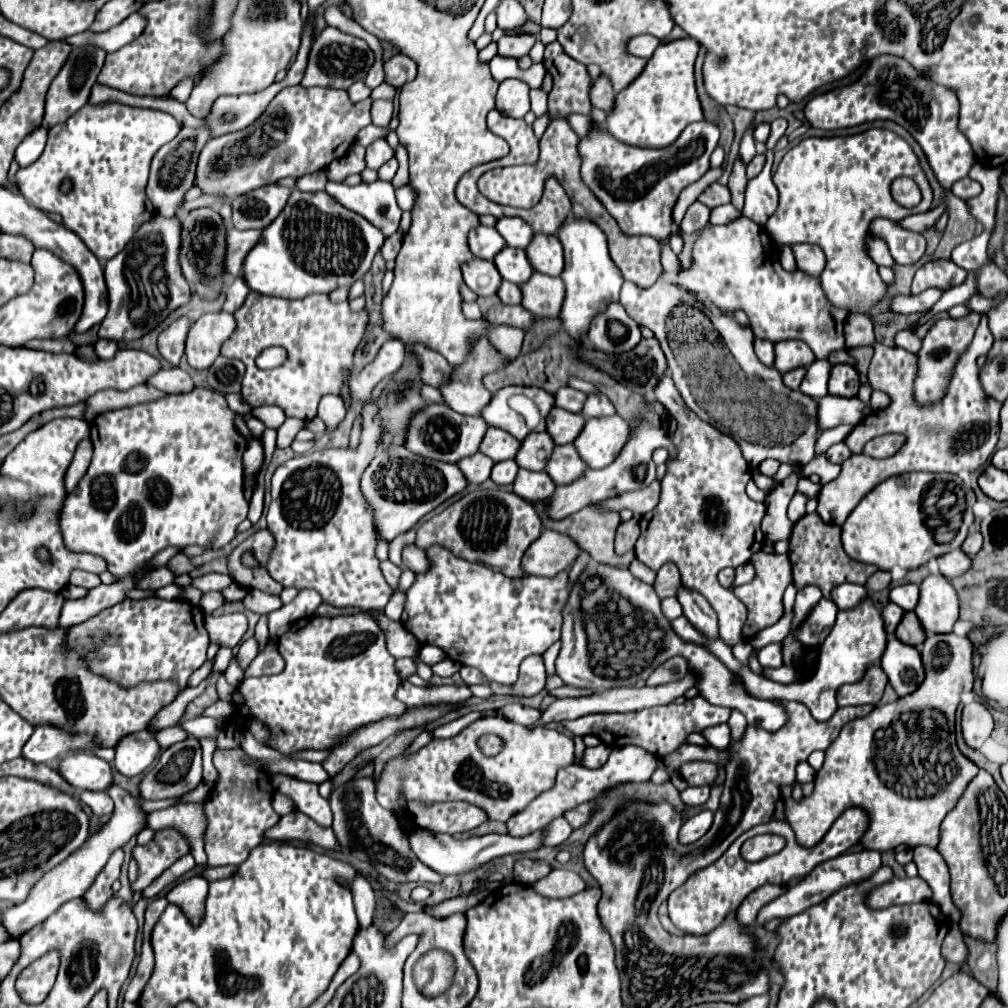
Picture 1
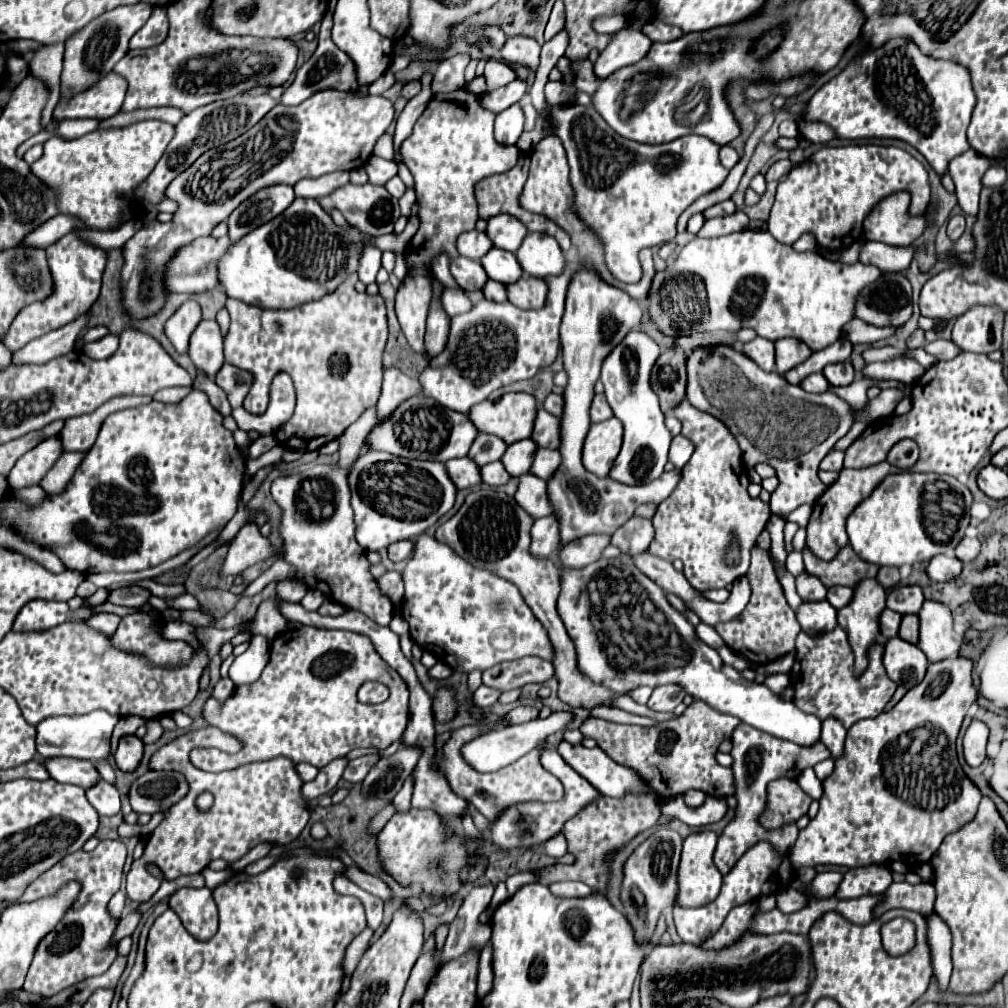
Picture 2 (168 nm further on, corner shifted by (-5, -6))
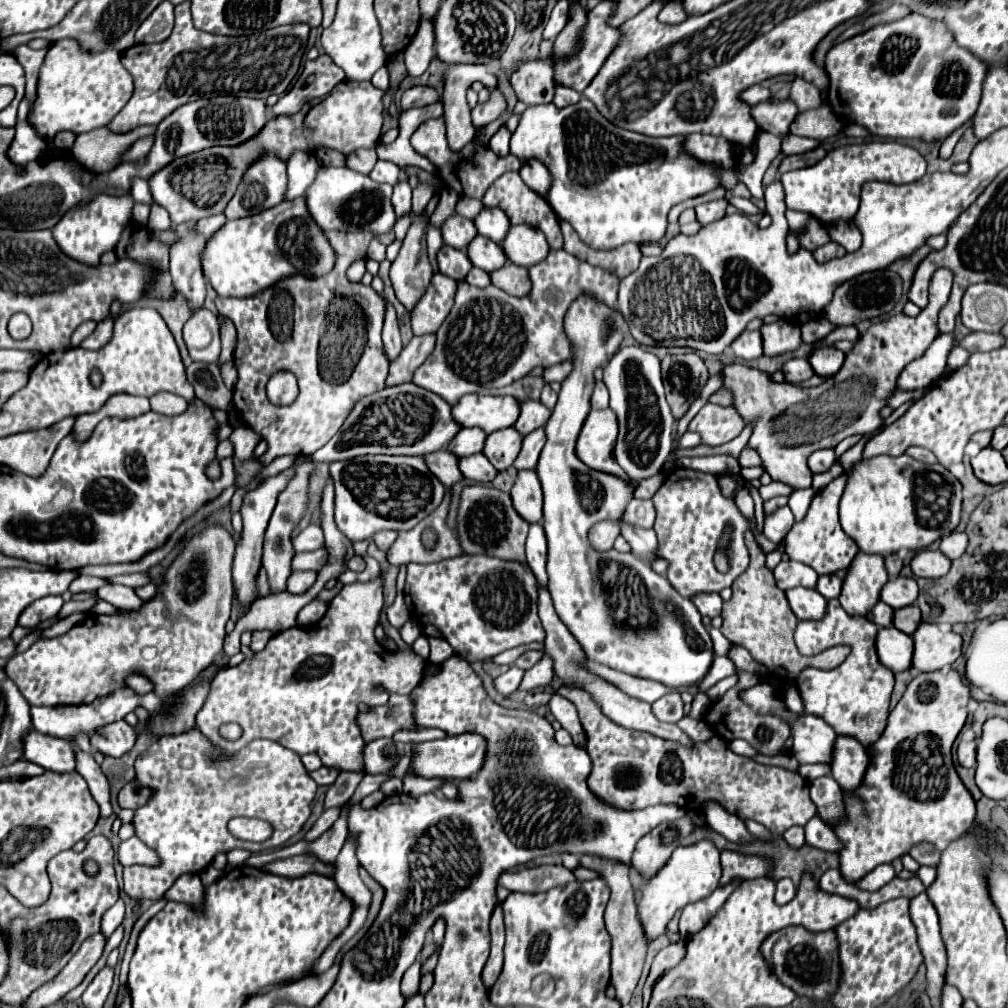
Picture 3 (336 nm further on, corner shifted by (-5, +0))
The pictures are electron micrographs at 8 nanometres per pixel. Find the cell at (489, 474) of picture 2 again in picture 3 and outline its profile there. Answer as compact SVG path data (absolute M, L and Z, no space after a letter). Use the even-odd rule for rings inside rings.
M474 454L474 456L464 456L458 458L458 468L462 470L462 476L474 482L492 482L494 476L498 474L498 470L488 462L488 458L484 454Z

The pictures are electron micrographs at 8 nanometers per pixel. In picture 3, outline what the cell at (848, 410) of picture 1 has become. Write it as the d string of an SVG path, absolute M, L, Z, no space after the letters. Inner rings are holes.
M954 332L936 336L934 344L930 344L930 348L918 360L914 360L908 368L904 368L904 372L898 378L898 388L918 390L918 388L928 388L932 382L936 382L946 368L946 360L954 344L956 344Z

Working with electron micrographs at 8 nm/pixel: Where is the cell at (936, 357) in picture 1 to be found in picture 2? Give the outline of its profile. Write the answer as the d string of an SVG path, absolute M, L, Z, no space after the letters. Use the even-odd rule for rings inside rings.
M974 306L956 318L952 342L964 352L994 352L1002 344L1004 312L1000 308Z

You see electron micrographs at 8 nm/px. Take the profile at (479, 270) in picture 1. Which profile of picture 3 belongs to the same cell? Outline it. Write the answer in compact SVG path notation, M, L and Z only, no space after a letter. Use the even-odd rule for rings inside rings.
M442 246L442 248L438 250L436 260L438 260L438 270L440 270L440 274L444 274L444 276L448 276L448 278L452 278L452 280L456 280L456 282L464 280L464 278L466 278L466 272L468 272L470 266L472 266L472 262L468 260L466 252L456 250L456 248L452 248L452 246Z

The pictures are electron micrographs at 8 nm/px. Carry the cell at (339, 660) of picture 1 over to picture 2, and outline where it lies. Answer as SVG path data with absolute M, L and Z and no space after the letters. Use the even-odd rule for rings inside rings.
M314 626L290 628L274 638L270 660L256 682L238 686L224 704L210 698L204 706L206 720L236 736L242 742L242 750L238 754L224 754L214 748L196 748L190 760L194 766L210 772L230 770L274 756L286 756L294 764L308 762L322 768L354 748L376 748L384 752L402 738L408 726L408 712L406 682L382 662L368 636ZM368 680L388 686L390 696L386 702L358 702L358 688Z

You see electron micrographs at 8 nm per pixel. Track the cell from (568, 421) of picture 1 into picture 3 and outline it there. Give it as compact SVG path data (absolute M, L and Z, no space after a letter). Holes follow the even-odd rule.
M524 400L520 402L520 414L518 414L518 420L514 422L514 428L522 436L526 436L532 430L544 426L548 418L550 418L550 410L544 404L534 402L534 400Z

